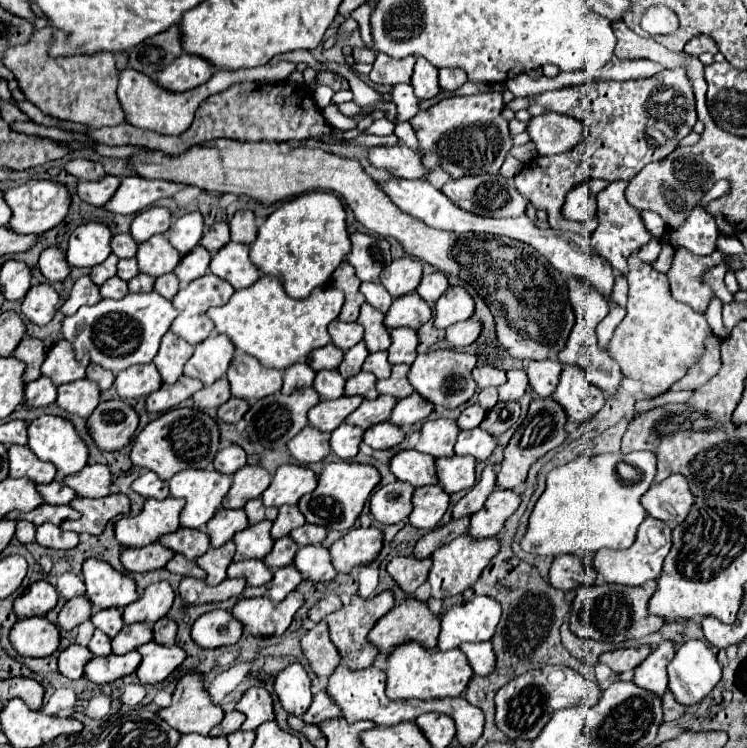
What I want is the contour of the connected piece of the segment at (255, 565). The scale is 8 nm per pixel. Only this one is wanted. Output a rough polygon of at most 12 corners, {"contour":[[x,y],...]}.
{"contour":[[262,560],[232,562],[228,578],[244,578],[248,586],[272,580]]}

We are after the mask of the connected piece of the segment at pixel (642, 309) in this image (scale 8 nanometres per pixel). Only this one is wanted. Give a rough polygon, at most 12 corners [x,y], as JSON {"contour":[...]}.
{"contour":[[628,258],[628,306],[608,344],[646,396],[706,350],[702,312]]}

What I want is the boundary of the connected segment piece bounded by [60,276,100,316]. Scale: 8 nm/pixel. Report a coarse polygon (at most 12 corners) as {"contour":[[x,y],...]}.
{"contour":[[88,276],[74,282],[68,300],[60,306],[72,316],[84,304],[100,300],[98,286]]}

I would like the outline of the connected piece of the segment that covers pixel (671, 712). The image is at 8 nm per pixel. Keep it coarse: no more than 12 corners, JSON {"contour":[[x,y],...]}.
{"contour":[[672,692],[662,696],[664,722],[674,722],[686,710]]}

